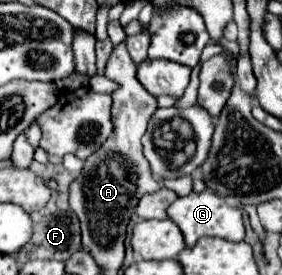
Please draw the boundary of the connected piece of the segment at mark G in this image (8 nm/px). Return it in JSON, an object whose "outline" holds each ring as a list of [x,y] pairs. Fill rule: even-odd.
{"outline":[[[202,191],[202,193],[190,193],[186,197],[178,197],[170,207],[168,207],[168,219],[174,221],[182,235],[186,245],[194,245],[200,237],[220,237],[226,241],[242,241],[244,239],[244,225],[242,225],[242,213],[234,207],[230,207],[222,197]]]}

